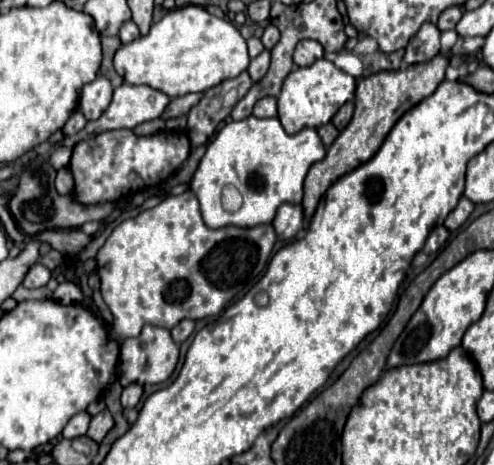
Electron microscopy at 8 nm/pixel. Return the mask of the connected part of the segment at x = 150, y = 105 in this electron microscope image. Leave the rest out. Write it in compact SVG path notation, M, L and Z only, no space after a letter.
M124 83L124 85L120 85L118 89L114 89L112 101L110 101L108 109L104 111L104 115L102 115L100 119L90 121L90 123L84 127L84 131L80 131L76 137L66 137L66 139L60 143L55 144L53 149L59 144L74 145L74 143L78 143L78 141L82 141L82 139L90 139L90 137L94 137L94 135L98 135L98 133L102 133L102 131L110 131L110 129L124 129L124 127L126 127L126 129L134 129L136 125L140 125L140 123L144 123L144 121L158 119L158 117L162 115L162 111L166 109L168 103L170 103L170 97L164 95L162 91L156 91L156 89L148 87L148 85L128 85L128 83Z

